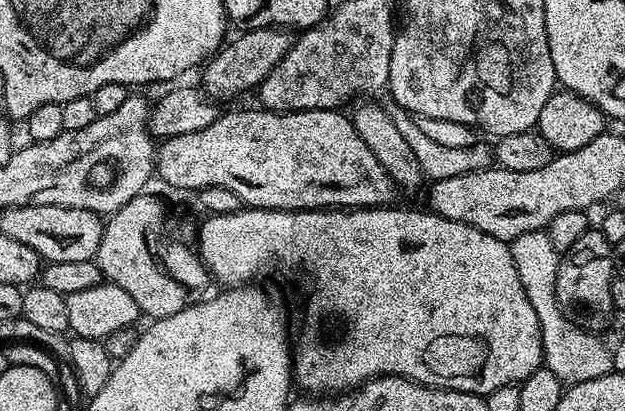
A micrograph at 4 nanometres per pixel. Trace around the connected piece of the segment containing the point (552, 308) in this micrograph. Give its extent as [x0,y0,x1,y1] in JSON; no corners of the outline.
[510,230,602,384]

